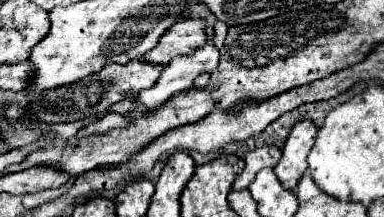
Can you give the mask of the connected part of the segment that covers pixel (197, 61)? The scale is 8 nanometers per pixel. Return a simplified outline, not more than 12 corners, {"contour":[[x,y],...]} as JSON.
{"contour":[[209,39],[195,53],[171,59],[157,83],[137,95],[145,109],[191,89],[199,73],[219,65]]}

